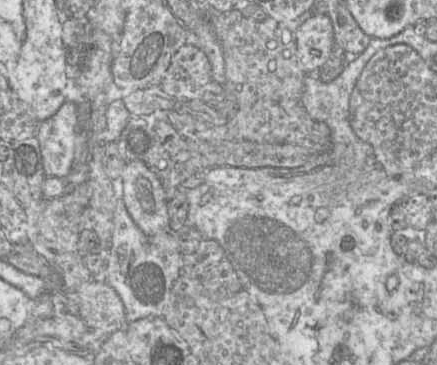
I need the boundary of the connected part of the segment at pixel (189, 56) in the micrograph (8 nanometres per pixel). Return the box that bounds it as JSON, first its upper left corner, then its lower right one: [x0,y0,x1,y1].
[160,42,212,100]

